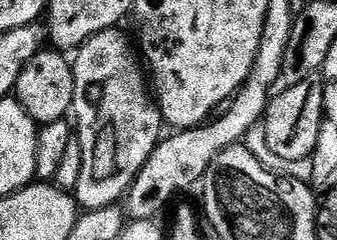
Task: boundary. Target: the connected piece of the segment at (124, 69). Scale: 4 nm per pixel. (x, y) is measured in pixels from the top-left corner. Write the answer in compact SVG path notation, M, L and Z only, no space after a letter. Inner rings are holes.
M115 28L92 36L83 46L78 47L72 58L74 68L72 122L76 127L76 141L80 148L80 180L74 186L72 197L83 211L104 209L119 203L152 156L152 152L158 147L160 135L163 133L161 130L164 130L162 116L148 93L148 82L144 77L143 67L132 46L130 51L130 46L120 31L121 29Z

